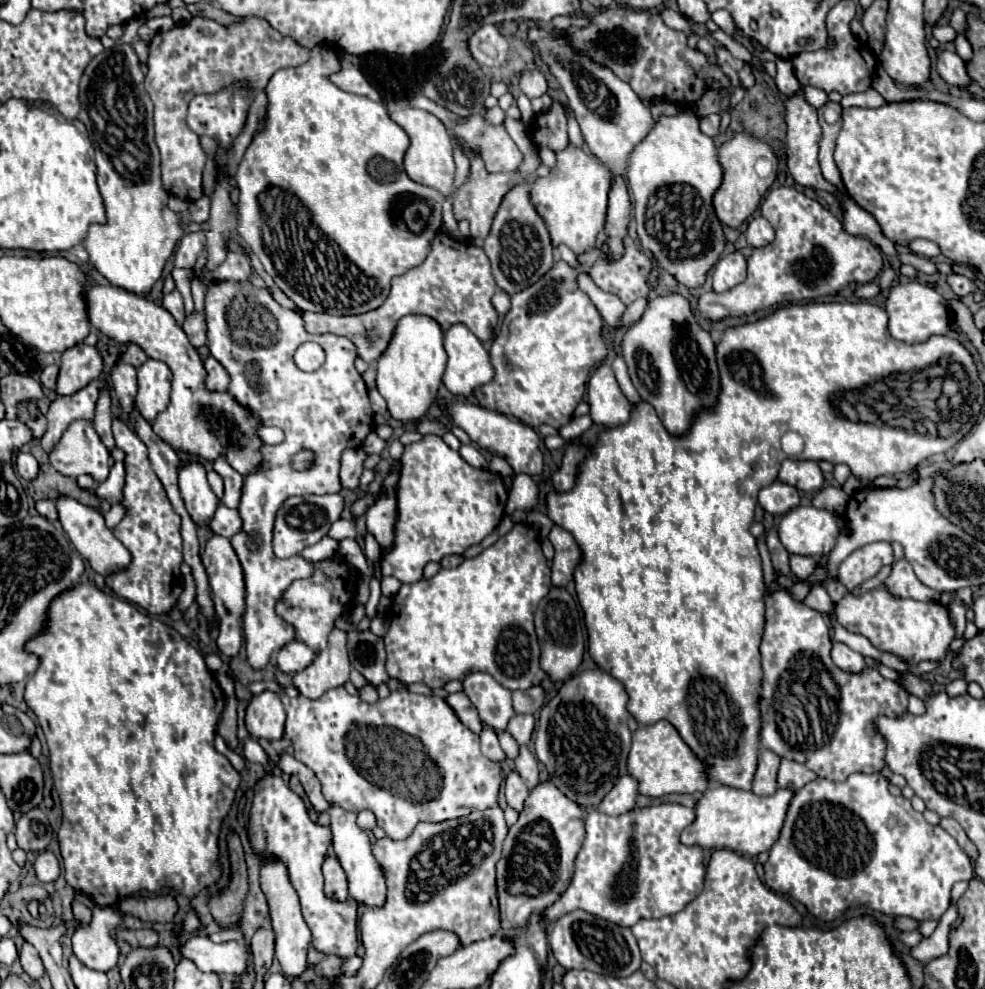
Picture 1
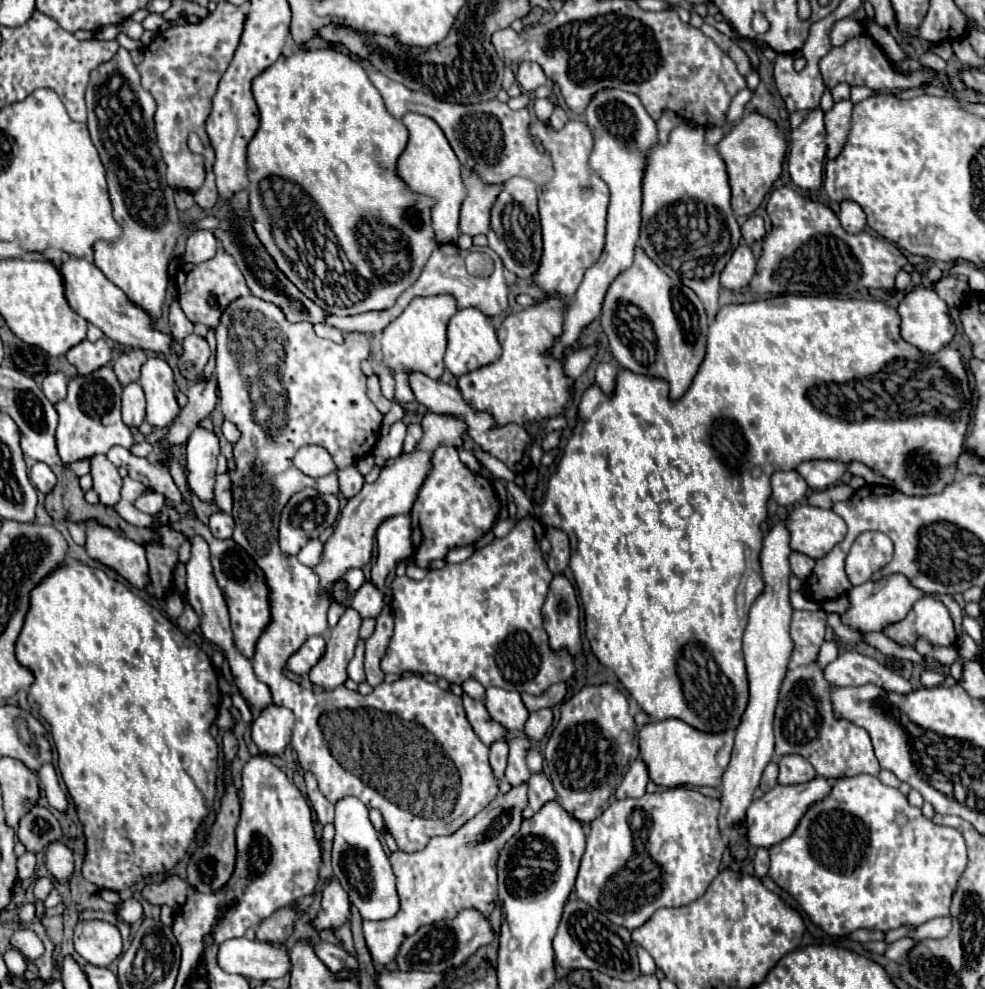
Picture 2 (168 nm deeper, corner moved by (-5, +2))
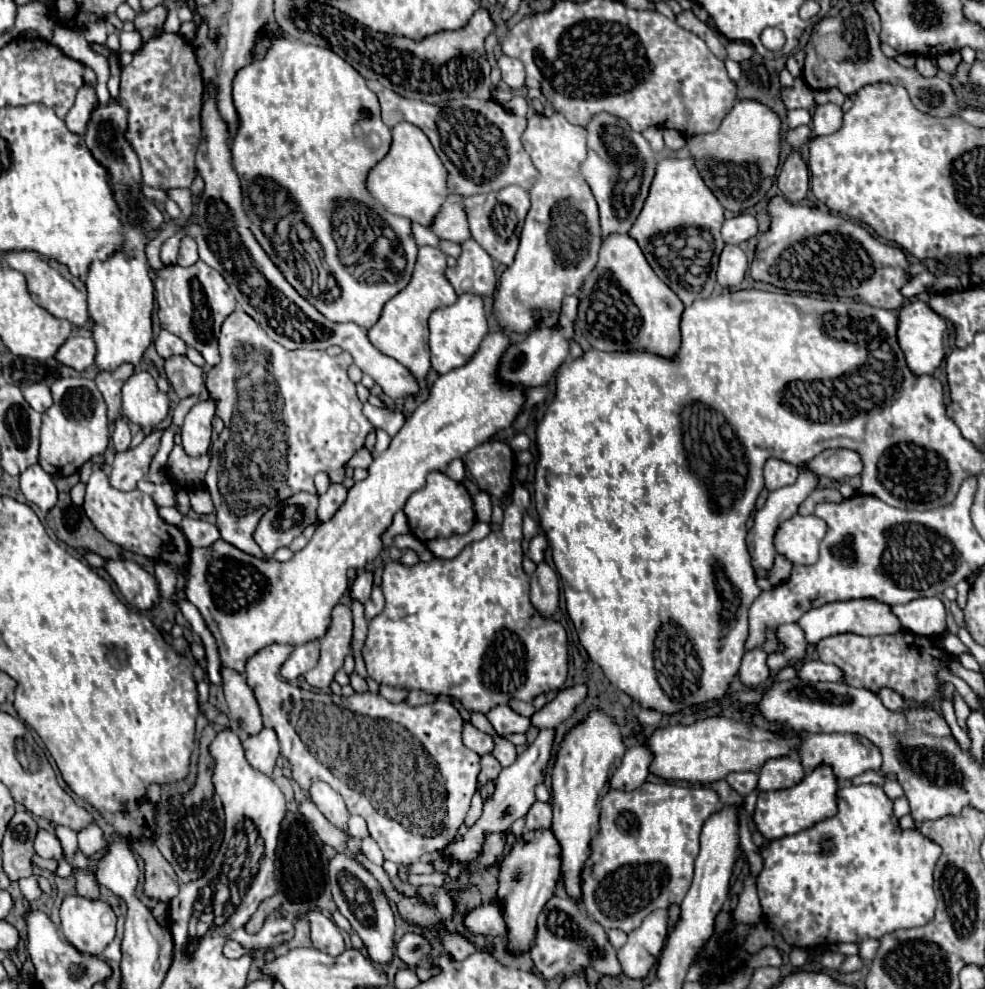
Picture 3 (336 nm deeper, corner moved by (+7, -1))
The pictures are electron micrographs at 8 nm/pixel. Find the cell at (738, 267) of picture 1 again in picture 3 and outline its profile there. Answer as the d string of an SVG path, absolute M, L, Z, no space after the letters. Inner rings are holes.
M725 245L719 267L717 267L717 283L721 287L737 287L747 271L747 257L737 245Z

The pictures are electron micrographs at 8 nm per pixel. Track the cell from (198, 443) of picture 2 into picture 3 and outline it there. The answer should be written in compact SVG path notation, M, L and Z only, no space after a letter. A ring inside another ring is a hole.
M211 399L199 401L185 415L181 435L183 435L183 449L189 457L201 457L209 451L213 417L215 417L215 401L211 401Z

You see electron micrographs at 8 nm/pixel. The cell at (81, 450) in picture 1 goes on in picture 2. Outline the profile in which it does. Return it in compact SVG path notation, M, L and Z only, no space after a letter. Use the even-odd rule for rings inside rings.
M103 454L91 458L91 476L93 476L93 490L99 494L99 502L103 506L115 508L121 500L121 476L117 466L113 466Z

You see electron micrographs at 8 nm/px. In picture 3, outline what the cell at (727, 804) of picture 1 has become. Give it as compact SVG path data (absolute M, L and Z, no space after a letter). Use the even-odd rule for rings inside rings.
M821 765L791 789L759 791L753 823L767 841L799 833L801 829L813 825L813 821L821 821L821 817L829 817L829 813L837 809L837 797L833 797L833 793L837 793L837 779L829 765Z

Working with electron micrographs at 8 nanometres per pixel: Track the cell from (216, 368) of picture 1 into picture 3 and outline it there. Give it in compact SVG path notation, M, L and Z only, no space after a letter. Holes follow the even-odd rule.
M155 429L151 435L147 435L143 439L143 443L135 449L127 449L115 455L113 461L113 471L111 471L111 485L119 491L131 491L139 479L145 477L145 473L149 471L149 463L155 457L157 449L159 449L159 441L161 441L163 429Z

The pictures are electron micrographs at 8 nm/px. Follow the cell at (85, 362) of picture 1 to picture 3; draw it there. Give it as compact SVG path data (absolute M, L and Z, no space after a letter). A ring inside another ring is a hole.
M71 335L57 351L55 359L75 371L85 371L95 363L95 341L91 337Z

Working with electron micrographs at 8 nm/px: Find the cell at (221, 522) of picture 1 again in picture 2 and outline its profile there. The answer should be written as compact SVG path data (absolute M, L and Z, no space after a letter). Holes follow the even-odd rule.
M215 512L209 518L209 528L215 538L229 538L233 534L233 518L225 512Z

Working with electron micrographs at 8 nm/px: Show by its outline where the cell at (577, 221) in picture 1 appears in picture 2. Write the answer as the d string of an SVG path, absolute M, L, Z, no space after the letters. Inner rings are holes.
M533 120L529 124L529 134L549 152L555 168L555 176L539 194L543 252L541 262L537 266L537 274L533 274L531 280L545 294L571 298L577 286L581 284L585 270L593 266L593 262L597 262L603 252L609 190L605 182L589 168L593 134L585 122L569 120L561 130L555 130L549 122Z

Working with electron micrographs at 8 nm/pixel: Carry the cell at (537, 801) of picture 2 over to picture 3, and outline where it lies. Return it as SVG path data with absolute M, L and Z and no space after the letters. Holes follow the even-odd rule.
M535 801L525 815L525 827L527 829L539 829L539 827L551 827L551 805L543 801Z

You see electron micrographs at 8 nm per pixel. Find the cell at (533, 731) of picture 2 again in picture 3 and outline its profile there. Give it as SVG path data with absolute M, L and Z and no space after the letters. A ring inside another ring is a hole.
M575 685L569 689L563 689L551 703L547 703L543 709L533 713L531 725L537 729L553 729L559 723L563 723L575 709L579 701L583 701L587 689L583 685Z

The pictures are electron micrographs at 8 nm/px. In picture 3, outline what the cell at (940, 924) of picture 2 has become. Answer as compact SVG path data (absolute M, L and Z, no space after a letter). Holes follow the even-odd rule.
M869 939L869 941L863 941L861 943L861 951L859 955L863 959L873 959L877 955L877 949L879 949L879 939Z

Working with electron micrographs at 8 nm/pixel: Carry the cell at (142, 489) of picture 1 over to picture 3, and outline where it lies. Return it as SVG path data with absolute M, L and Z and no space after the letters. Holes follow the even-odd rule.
M65 377L51 385L53 405L43 413L41 425L41 467L53 477L67 477L77 473L99 451L109 445L109 421L107 405L93 379L87 377Z

